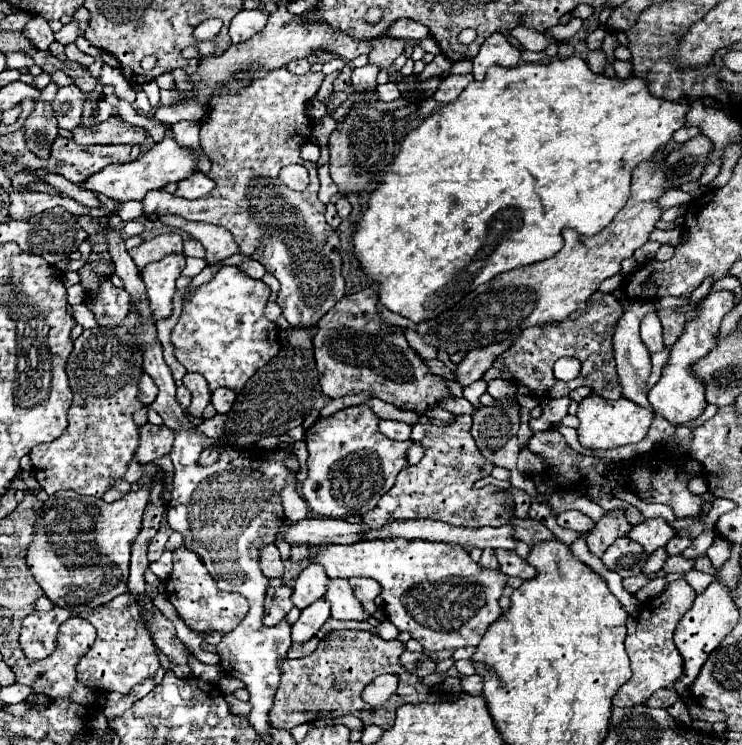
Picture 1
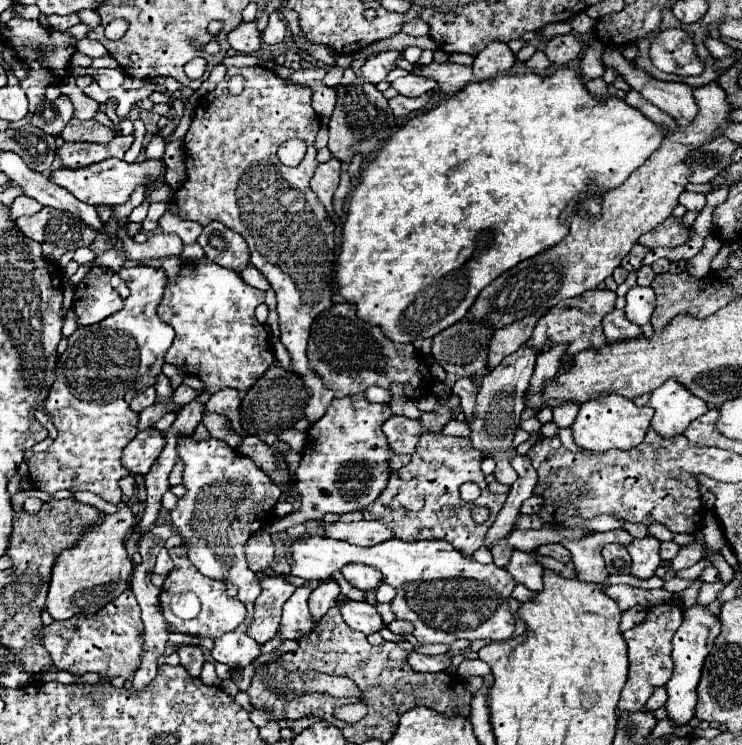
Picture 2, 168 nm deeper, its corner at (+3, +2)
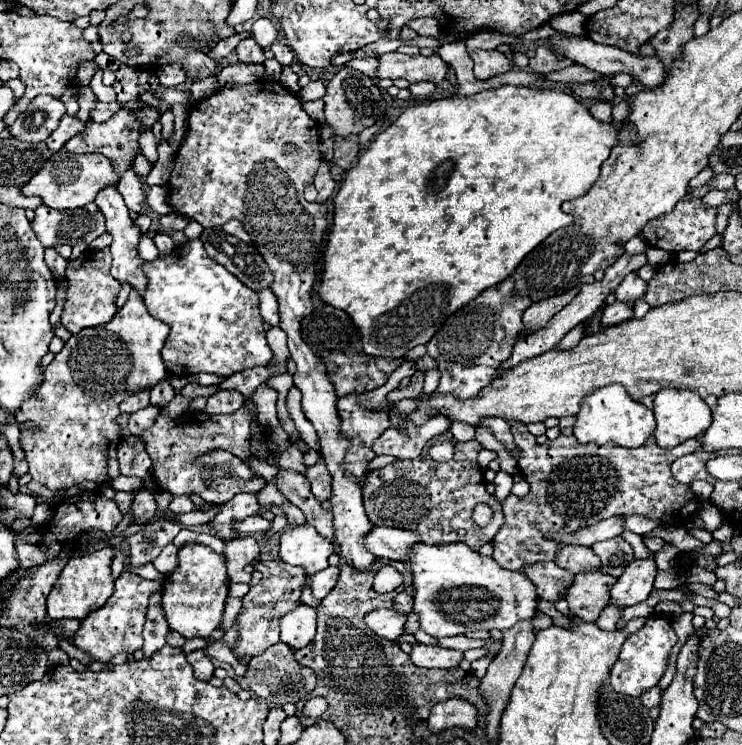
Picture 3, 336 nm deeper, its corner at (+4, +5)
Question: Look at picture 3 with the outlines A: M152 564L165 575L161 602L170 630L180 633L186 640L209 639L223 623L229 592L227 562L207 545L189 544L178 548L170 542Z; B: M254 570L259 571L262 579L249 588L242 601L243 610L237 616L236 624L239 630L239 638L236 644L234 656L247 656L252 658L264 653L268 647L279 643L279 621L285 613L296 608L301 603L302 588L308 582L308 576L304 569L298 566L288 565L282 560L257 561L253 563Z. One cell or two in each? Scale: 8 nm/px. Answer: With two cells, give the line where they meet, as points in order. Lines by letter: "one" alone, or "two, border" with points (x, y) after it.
A: two, border (178, 548), (176, 554), (178, 562), (175, 568), (165, 576)
B: one

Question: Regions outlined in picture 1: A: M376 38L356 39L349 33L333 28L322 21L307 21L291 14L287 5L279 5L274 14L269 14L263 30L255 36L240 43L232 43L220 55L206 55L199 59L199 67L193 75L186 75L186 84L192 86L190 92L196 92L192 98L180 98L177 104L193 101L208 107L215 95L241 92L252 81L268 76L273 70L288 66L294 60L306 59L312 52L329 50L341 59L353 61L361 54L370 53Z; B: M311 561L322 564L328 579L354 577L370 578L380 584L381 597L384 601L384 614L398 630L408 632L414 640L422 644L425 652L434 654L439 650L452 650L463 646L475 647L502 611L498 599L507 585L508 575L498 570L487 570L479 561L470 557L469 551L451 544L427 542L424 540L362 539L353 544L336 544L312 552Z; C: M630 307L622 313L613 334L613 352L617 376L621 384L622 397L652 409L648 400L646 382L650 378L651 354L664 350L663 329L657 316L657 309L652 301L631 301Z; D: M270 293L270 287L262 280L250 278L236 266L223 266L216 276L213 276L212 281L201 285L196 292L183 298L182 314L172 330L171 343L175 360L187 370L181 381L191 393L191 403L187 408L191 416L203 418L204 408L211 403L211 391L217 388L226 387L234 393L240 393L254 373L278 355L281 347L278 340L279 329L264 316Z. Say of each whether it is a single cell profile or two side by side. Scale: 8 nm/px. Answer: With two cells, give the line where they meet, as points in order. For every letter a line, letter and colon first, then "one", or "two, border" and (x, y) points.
A: one
B: one
C: two, border (656, 313), (654, 311), (649, 312), (639, 323), (639, 336), (650, 354)
D: two, border (187, 373), (194, 372), (199, 374), (205, 380), (210, 391)

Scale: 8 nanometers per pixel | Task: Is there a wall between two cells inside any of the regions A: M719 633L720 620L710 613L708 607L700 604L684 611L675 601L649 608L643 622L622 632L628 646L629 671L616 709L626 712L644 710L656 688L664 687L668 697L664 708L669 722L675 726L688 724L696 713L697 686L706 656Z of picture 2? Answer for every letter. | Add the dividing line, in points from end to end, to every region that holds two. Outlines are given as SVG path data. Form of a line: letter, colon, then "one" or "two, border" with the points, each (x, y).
A: two, border (684, 611), (682, 621), (671, 638), (670, 655), (673, 662), (673, 671), (664, 686)

